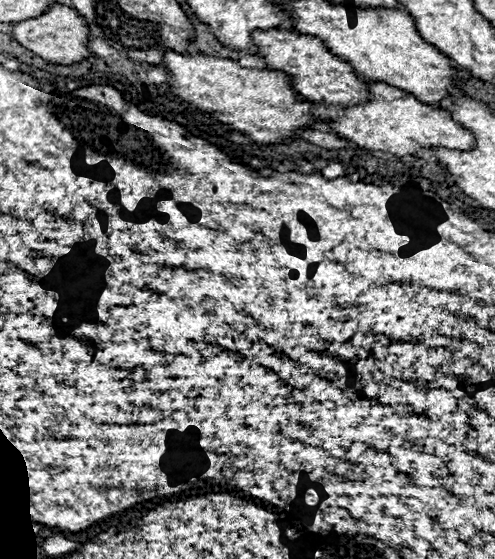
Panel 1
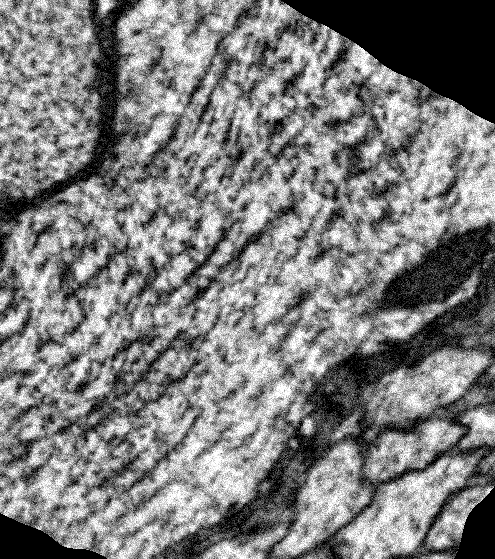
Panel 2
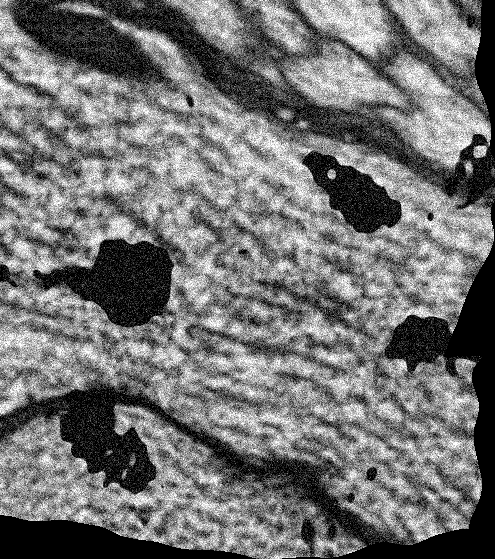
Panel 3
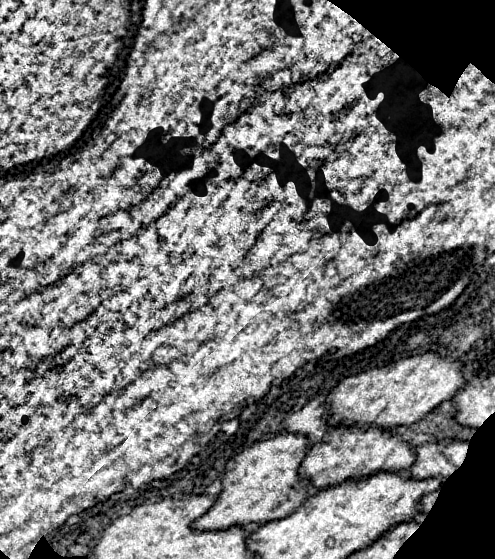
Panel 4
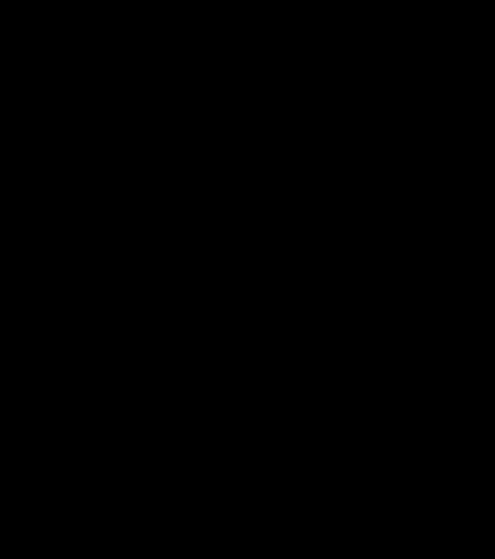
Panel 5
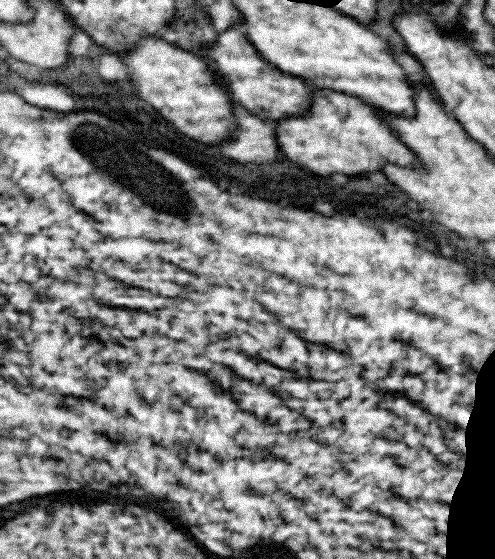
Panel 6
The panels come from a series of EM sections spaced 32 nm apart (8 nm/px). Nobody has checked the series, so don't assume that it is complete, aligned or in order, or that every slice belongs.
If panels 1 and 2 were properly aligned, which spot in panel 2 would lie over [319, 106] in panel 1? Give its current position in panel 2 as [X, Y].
[370, 442]

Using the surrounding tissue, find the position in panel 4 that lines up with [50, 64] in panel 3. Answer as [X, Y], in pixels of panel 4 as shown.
[421, 243]

